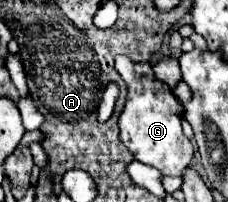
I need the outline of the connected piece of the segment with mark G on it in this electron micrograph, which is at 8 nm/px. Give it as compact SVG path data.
M117 55L115 69L127 83L127 103L119 117L123 145L137 161L159 169L163 175L181 175L193 159L193 145L181 131L183 105L167 85L155 81L149 63L135 63L125 55Z

